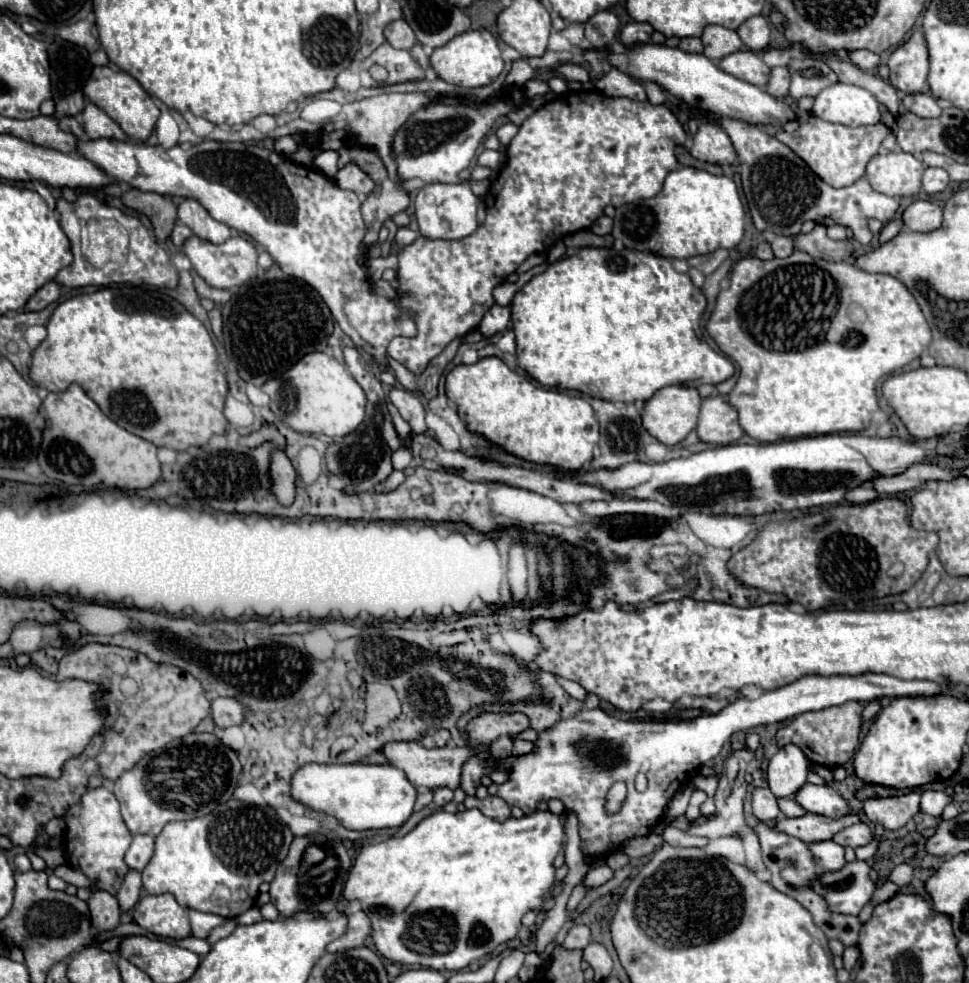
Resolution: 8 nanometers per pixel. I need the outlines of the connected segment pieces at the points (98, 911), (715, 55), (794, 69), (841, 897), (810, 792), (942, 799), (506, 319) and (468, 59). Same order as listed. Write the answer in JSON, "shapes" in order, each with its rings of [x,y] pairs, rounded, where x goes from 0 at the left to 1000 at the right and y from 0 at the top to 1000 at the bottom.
{"shapes":[[[[97,906],[91,915],[95,943],[99,947],[114,947],[124,939],[124,921],[118,910],[111,906]]],[[[731,25],[722,40],[727,46],[727,56],[735,62],[743,62],[745,58],[766,50],[766,42],[762,34],[743,25]]],[[[815,60],[811,66],[815,72],[815,99],[826,101],[832,97],[842,99],[850,89],[857,89],[865,82],[863,74],[848,60]]],[[[894,876],[873,878],[867,886],[846,886],[842,898],[838,898],[838,906],[850,913],[854,927],[885,931],[902,906],[896,888],[898,882]]],[[[830,797],[830,801],[826,801],[826,805],[821,805],[819,815],[826,821],[830,821],[834,827],[844,827],[844,829],[861,831],[861,833],[877,827],[875,817],[857,799]]],[[[951,805],[951,825],[958,827],[958,829],[964,829],[964,831],[970,831],[972,829],[972,823],[982,817],[982,813],[972,807],[972,805]]],[[[510,310],[508,314],[502,316],[502,320],[499,320],[493,337],[497,339],[497,343],[506,345],[506,343],[510,343],[512,339],[522,337],[524,331],[526,331],[526,314],[524,314],[524,312]]],[[[502,30],[481,32],[477,36],[471,36],[471,40],[464,40],[460,46],[450,48],[448,54],[444,56],[444,64],[454,80],[475,89],[506,86],[518,74],[518,68],[520,68],[514,44],[508,38],[508,34]]]]}

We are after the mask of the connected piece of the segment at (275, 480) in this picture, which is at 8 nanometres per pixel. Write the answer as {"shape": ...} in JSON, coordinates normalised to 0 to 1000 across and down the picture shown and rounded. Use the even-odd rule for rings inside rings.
{"shape":[[[283,457],[279,461],[279,499],[289,514],[301,514],[305,506],[305,477],[295,459]]]}

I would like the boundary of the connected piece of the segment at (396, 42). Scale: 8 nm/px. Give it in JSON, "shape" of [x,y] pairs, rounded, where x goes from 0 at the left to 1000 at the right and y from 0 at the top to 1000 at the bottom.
{"shape":[[[417,19],[405,21],[398,30],[396,30],[396,38],[398,42],[407,48],[407,50],[423,50],[429,44],[427,32],[423,30],[423,25]]]}

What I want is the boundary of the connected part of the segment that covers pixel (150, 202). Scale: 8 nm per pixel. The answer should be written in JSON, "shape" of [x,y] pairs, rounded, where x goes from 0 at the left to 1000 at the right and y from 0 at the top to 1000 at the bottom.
{"shape":[[[134,192],[126,198],[126,204],[130,211],[136,211],[144,217],[149,217],[157,229],[163,243],[171,243],[182,227],[182,209],[178,202],[163,198],[163,196],[149,196],[142,192]]]}

